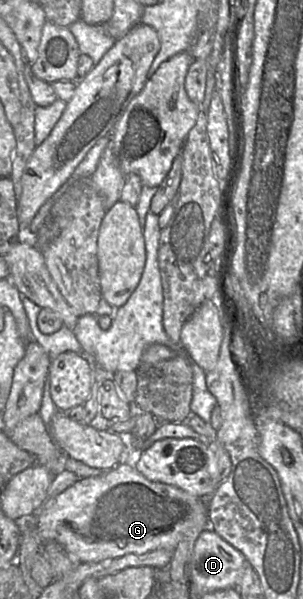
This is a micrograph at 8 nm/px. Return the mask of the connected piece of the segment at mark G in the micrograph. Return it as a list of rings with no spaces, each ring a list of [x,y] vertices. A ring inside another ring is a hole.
[[[120,463],[99,476],[78,479],[49,500],[38,513],[37,529],[42,544],[57,541],[77,564],[157,549],[174,552],[190,528],[209,522],[204,499],[150,481],[135,467]]]

